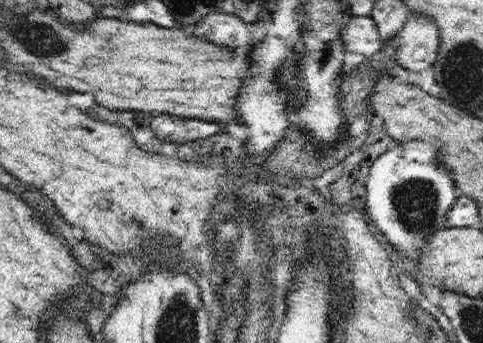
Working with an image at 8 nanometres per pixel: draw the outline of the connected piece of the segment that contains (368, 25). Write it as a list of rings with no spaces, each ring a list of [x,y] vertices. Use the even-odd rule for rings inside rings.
[[[352,16],[341,30],[341,41],[345,43],[345,51],[358,52],[372,57],[382,46],[379,42],[377,25],[370,16]]]

